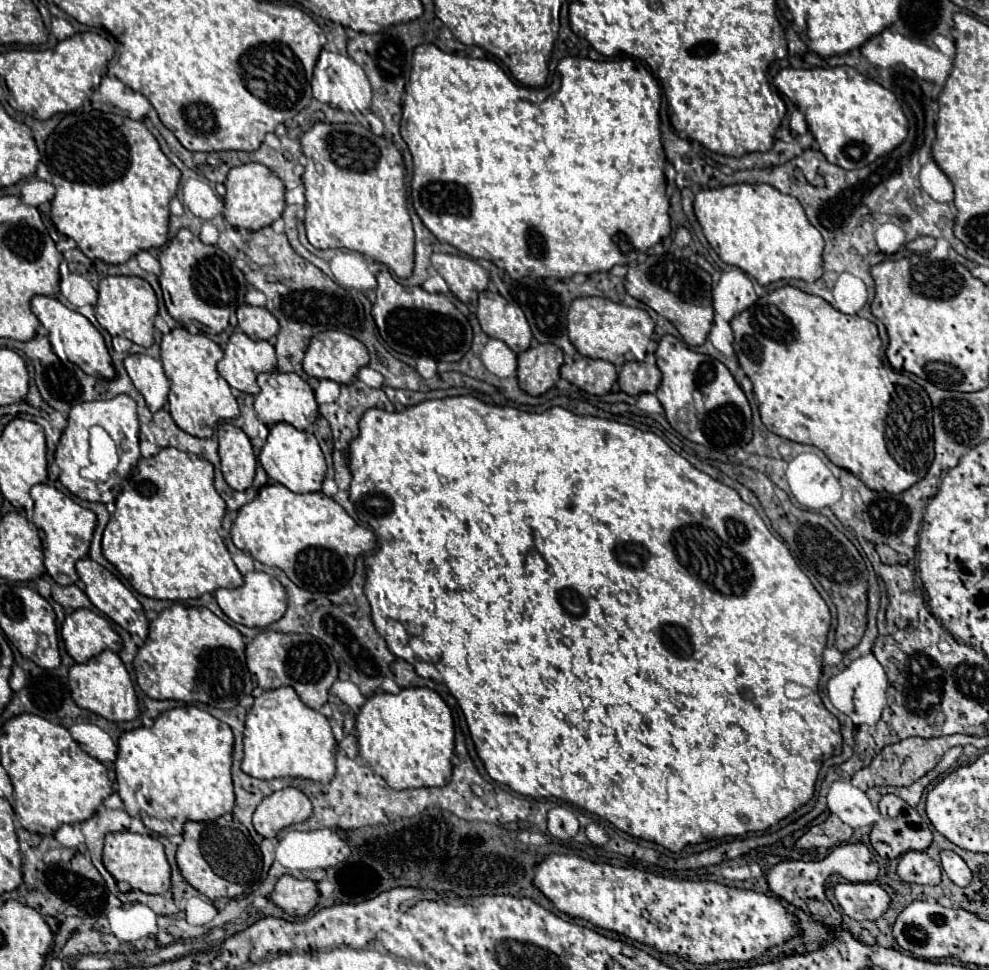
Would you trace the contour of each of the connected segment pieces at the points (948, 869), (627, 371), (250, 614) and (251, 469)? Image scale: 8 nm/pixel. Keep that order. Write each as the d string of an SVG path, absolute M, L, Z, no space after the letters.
M943 851L941 853L941 867L947 873L947 877L960 887L965 887L972 881L971 870L963 859L953 851Z
M629 361L623 365L619 373L621 391L625 391L631 397L637 397L641 393L655 393L659 383L661 383L661 371L655 365Z
M259 571L247 573L245 583L237 589L217 589L215 597L217 597L221 611L231 621L247 625L247 627L259 627L259 629L265 629L267 625L281 619L281 615L285 613L285 607L287 607L287 591L279 583L279 579L269 573L259 573Z
M219 423L219 457L221 457L221 473L229 487L237 491L245 491L251 487L255 477L255 453L249 437L235 427L233 423Z

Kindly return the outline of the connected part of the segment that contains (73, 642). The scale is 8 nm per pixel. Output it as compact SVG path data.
M77 609L67 615L61 627L61 637L67 653L77 663L91 659L105 649L115 653L121 649L121 637L113 631L111 623L89 609Z

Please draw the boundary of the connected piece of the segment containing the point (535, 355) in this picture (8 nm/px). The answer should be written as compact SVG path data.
M543 343L523 351L517 357L517 379L529 395L541 395L559 381L563 351L553 343Z

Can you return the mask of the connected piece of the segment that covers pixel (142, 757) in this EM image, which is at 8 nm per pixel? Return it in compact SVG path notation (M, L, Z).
M196 705L180 706L161 713L155 719L153 727L137 727L125 731L119 737L119 753L115 761L117 793L125 805L125 811L131 817L141 819L147 829L163 837L181 835L185 821L215 821L221 815L231 813L235 803L231 781L231 753L231 727Z

